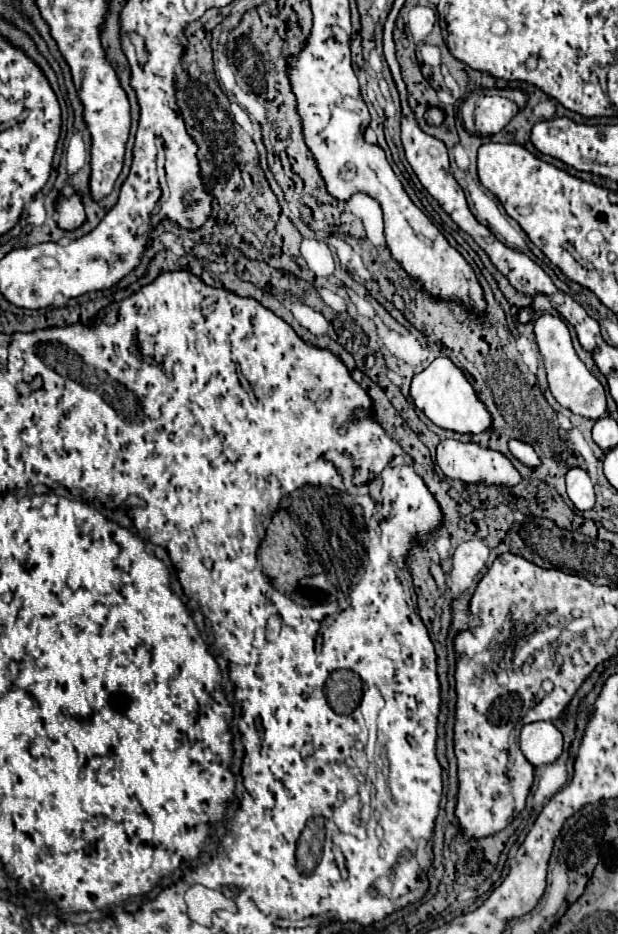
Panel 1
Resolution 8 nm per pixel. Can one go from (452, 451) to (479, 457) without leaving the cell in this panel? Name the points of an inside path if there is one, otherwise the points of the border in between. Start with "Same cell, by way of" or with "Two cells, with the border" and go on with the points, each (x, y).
Same cell, by way of (477, 466)

